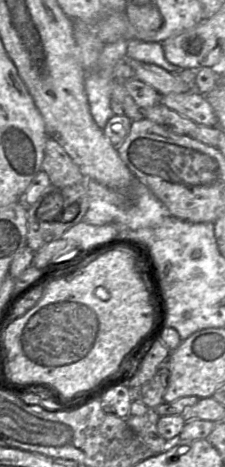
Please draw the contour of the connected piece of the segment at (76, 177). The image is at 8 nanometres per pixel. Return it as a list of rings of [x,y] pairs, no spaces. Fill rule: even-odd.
[[[50,137],[46,141],[41,167],[47,173],[51,185],[58,188],[72,186],[83,181],[83,174],[77,164],[63,147]]]

